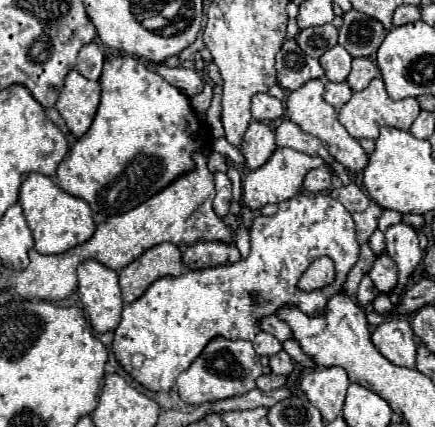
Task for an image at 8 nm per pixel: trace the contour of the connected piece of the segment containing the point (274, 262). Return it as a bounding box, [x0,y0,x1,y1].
[113,194,359,390]

